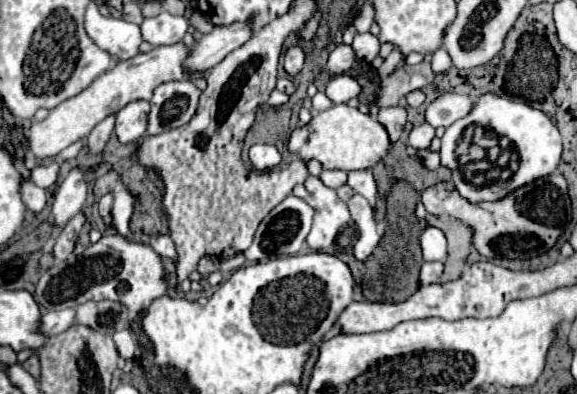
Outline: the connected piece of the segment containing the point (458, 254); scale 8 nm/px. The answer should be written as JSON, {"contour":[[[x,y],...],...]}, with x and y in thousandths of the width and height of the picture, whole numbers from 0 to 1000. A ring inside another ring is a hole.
{"contour":[[[742,546],[738,561],[759,581],[766,581],[773,607],[776,607],[776,657],[773,657],[766,718],[794,708],[801,698],[801,683],[808,678],[808,657],[811,657],[815,632],[818,632],[821,586],[815,581],[815,571],[808,571],[794,556],[769,561],[769,556],[759,556],[752,546]]]}

